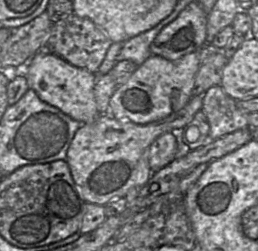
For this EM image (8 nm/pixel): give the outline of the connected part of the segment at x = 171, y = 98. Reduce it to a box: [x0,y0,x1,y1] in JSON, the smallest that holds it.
[109,51,201,125]

